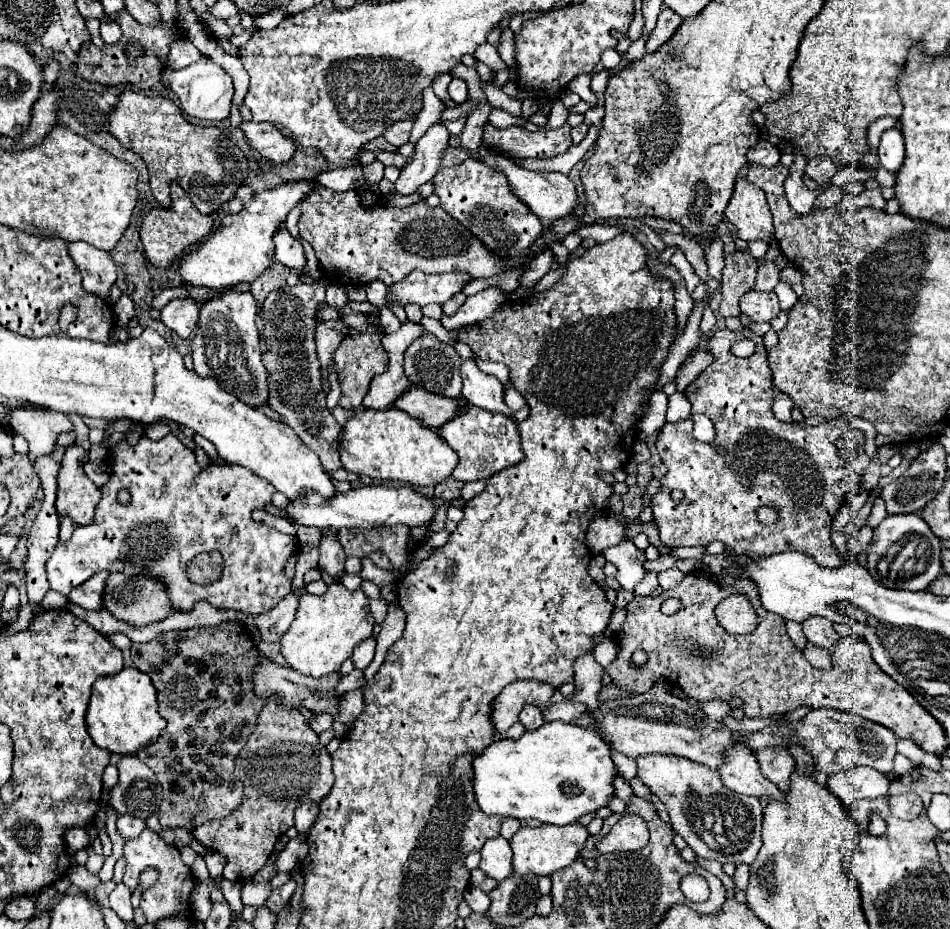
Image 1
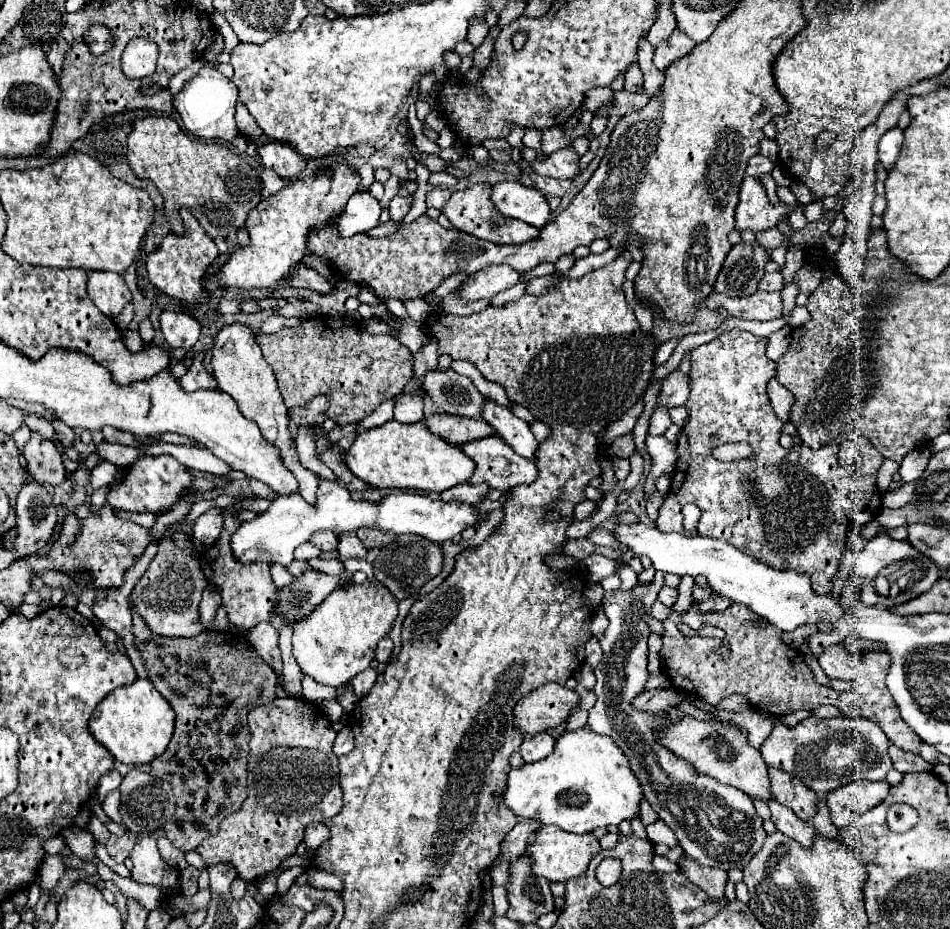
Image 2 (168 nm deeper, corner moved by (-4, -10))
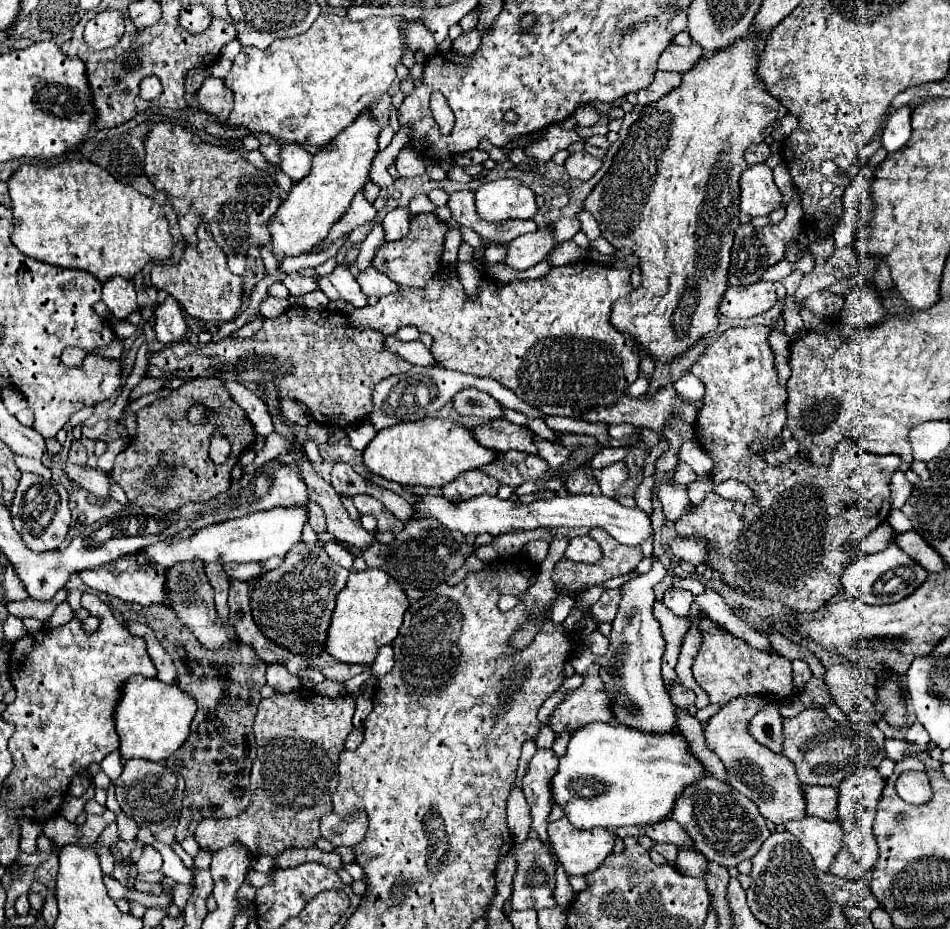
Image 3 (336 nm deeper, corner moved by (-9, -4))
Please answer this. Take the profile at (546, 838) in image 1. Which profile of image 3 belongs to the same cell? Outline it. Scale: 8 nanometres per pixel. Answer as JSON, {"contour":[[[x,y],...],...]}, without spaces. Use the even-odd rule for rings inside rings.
{"contour":[[[565,818],[551,822],[547,832],[557,862],[569,876],[585,876],[597,870],[615,844],[613,832],[605,828],[577,830]]]}

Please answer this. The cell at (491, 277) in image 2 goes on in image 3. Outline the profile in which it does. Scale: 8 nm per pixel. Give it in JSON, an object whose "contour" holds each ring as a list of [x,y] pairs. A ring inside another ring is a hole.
{"contour":[[[539,228],[533,234],[525,234],[509,242],[503,264],[513,270],[527,270],[547,258],[553,244],[553,232],[549,232],[547,228]]]}

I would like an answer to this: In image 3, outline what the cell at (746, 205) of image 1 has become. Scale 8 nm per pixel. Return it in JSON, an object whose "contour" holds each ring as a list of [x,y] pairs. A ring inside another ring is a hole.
{"contour":[[[765,164],[749,166],[741,174],[741,212],[749,216],[769,216],[781,206],[781,192]]]}

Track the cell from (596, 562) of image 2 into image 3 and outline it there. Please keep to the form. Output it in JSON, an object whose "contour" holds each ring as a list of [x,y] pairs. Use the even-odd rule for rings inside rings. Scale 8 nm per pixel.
{"contour":[[[579,536],[573,538],[567,546],[565,558],[573,562],[585,562],[585,564],[595,564],[601,558],[601,548],[591,536]]]}

